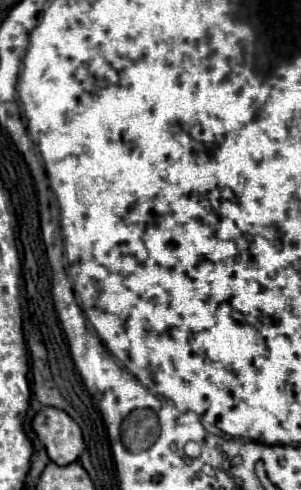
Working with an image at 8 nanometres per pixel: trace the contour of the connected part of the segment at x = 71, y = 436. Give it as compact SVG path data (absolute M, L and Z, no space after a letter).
M43 407L33 417L31 427L45 445L49 459L57 465L69 465L77 461L85 447L81 427L61 409Z

